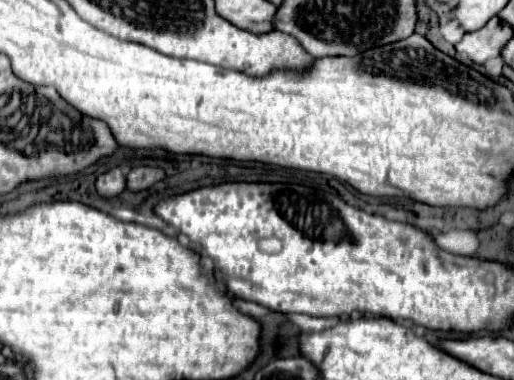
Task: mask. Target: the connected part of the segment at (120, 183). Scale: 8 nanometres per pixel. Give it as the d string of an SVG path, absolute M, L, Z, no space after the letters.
M113 167L107 173L99 175L95 187L97 187L99 195L103 195L103 197L119 195L125 189L125 175L121 173L121 167Z

